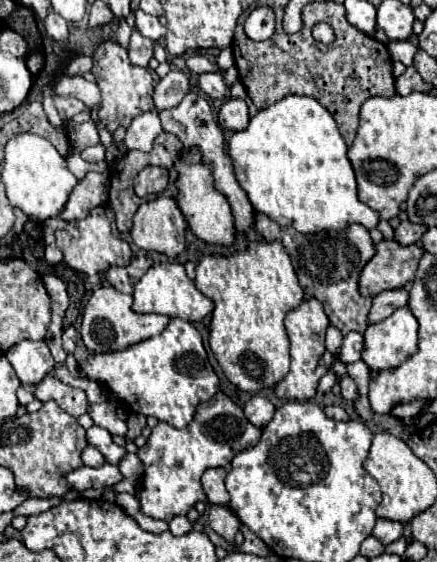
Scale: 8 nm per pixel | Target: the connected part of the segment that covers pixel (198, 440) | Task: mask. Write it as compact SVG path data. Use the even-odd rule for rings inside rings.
M216 393L210 401L202 403L186 429L174 429L160 421L146 439L146 445L138 449L138 457L144 463L144 483L138 493L140 511L162 521L186 515L198 501L206 501L200 485L202 473L210 467L226 467L236 453L256 445L260 433L262 429L254 427L242 409L224 393Z

